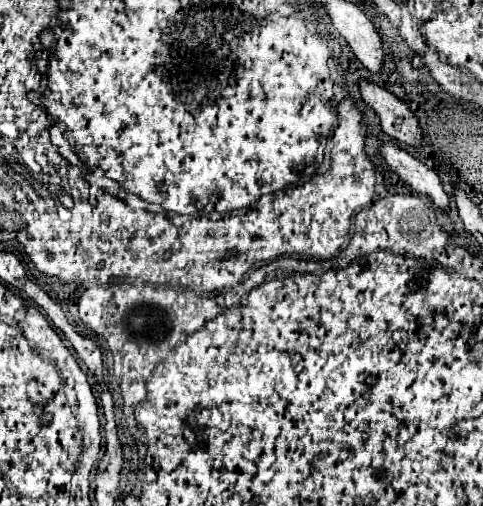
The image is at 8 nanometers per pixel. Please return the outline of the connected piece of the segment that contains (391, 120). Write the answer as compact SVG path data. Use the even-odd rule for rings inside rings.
M366 80L360 82L360 94L364 102L372 106L374 112L380 116L382 130L390 138L414 148L422 146L422 130L420 130L418 118L400 98Z

